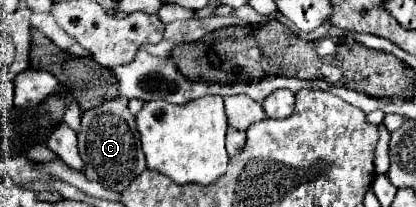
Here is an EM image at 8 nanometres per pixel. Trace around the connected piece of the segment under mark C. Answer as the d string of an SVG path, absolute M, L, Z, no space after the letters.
M115 97L95 109L85 111L79 129L79 149L85 161L85 175L111 191L125 191L129 183L147 169L135 117L127 109L127 101L129 99L125 97Z

